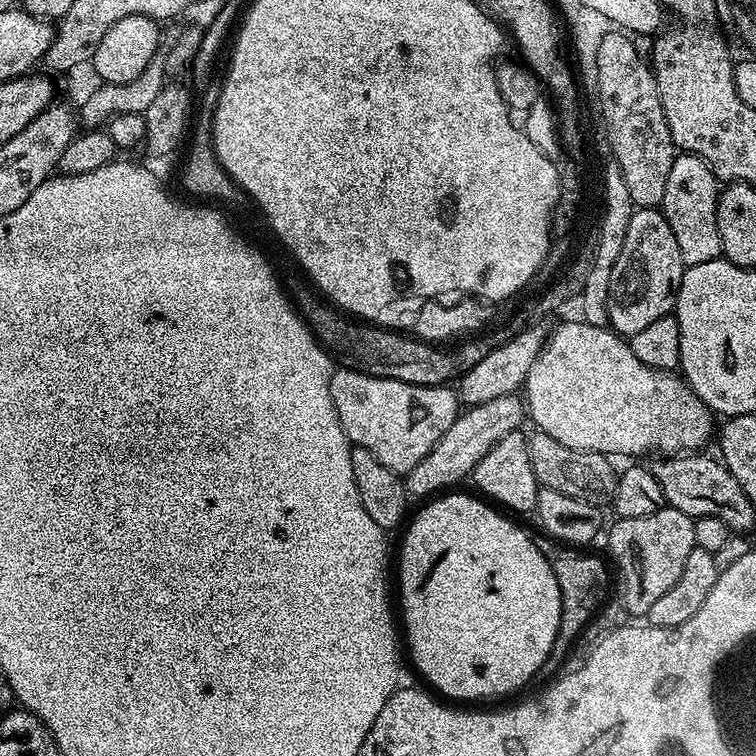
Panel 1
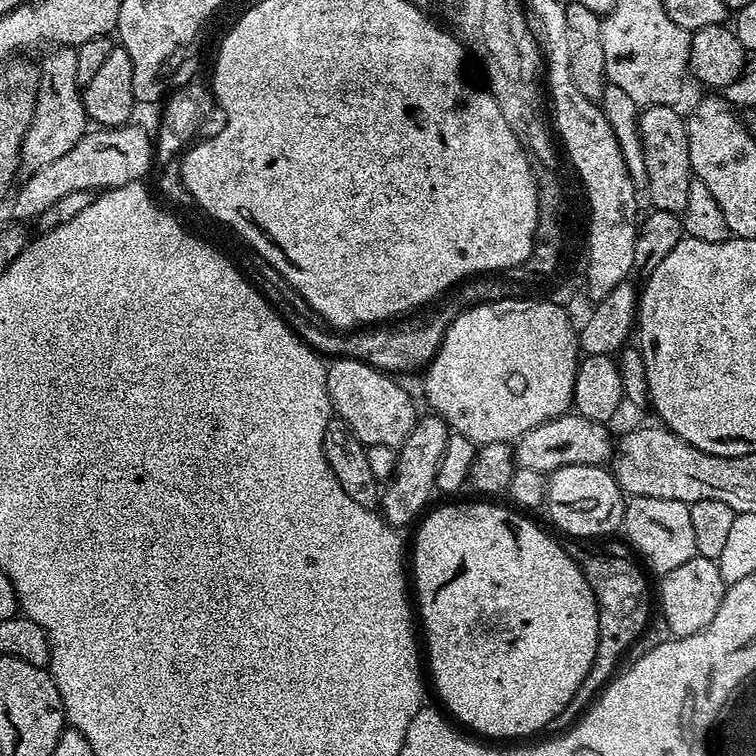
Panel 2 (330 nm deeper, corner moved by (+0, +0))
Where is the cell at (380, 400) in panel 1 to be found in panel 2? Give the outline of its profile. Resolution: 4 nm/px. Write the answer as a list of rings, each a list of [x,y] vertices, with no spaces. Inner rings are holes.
[[[336,358],[333,361],[333,364],[327,365],[326,378],[333,413],[346,422],[361,444],[399,449],[418,419],[418,411],[412,405],[407,390],[396,381],[399,379],[389,373],[379,372],[377,368],[371,368],[360,360]]]

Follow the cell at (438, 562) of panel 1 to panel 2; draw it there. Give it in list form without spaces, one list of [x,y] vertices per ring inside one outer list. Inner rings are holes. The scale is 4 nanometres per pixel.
[[[500,502],[484,503],[488,504],[444,504],[441,508],[433,507],[419,521],[421,524],[416,532],[416,545],[410,548],[410,580],[414,585],[414,604],[418,609],[419,623],[422,625],[422,640],[423,643],[424,640],[428,643],[426,668],[427,671],[428,668],[432,671],[430,684],[431,687],[432,684],[436,687],[441,702],[445,704],[443,707],[447,715],[457,725],[463,726],[477,737],[497,736],[500,739],[497,741],[508,742],[511,741],[508,740],[511,736],[532,736],[535,732],[542,731],[547,724],[551,725],[556,716],[562,714],[570,698],[574,698],[578,686],[582,686],[594,662],[594,654],[598,646],[598,606],[594,598],[594,590],[590,590],[590,582],[586,582],[584,577],[583,567],[572,560],[570,554],[566,554],[564,545],[559,539],[556,541],[554,537],[547,536],[534,521],[524,517],[527,515],[511,507],[508,509],[496,504]]]

